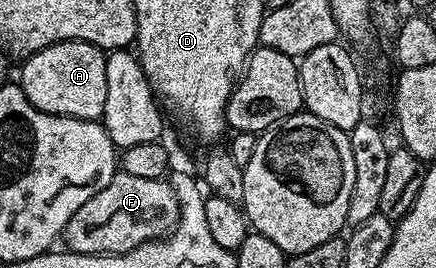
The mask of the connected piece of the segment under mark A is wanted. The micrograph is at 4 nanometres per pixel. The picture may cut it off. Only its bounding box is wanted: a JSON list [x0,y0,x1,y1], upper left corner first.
[21,42,107,122]

